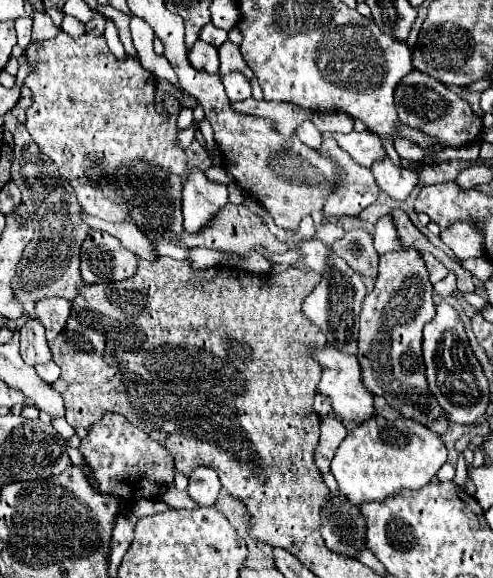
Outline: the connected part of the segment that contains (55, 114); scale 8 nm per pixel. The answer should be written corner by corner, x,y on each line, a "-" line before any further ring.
59,34
51,40
31,42
25,50
25,60
33,66
33,72
25,78
25,86
35,96
33,106
27,110
25,126
37,142
39,150
49,156
57,164
63,178
69,180
81,208
87,214
99,216
107,222
131,222
131,202
117,186
117,174
121,172
121,168
125,168
125,172
135,170
133,162
145,162
171,174
183,174
181,162
187,162
187,154
177,142
177,116
183,106
175,96
165,94
165,114
157,112
157,82
151,72
139,66
139,60
135,60
133,56
125,56
123,60
115,58
105,42
105,36
93,34
83,34
77,38

